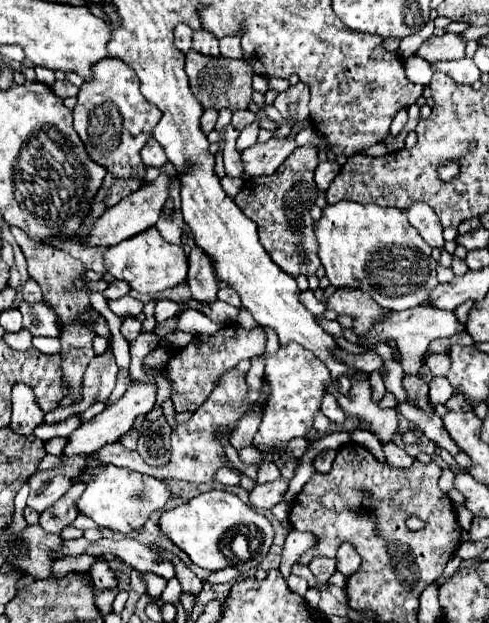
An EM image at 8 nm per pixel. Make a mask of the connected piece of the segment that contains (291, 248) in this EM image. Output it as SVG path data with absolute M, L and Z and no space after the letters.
M315 145L297 147L273 175L245 181L235 197L239 209L243 209L243 213L257 223L259 239L265 245L265 251L291 277L309 277L321 265L313 233L313 219L309 215L309 207L317 199L317 185L313 181L313 171L319 163L317 151L319 149Z

